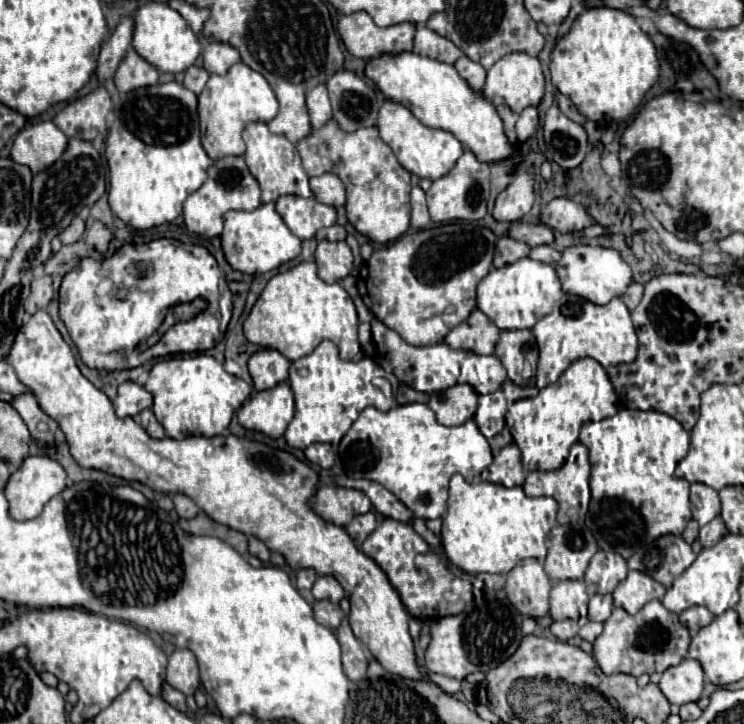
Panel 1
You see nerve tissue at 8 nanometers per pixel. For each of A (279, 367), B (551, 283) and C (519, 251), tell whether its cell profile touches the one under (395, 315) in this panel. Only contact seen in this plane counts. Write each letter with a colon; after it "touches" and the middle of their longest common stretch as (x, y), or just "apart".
A: apart
B: touches (477, 286)
C: touches (493, 253)

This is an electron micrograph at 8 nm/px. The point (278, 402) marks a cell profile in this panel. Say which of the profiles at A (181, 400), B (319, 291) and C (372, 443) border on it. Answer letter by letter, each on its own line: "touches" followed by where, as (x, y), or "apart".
A: touches (244, 402)
B: apart
C: apart

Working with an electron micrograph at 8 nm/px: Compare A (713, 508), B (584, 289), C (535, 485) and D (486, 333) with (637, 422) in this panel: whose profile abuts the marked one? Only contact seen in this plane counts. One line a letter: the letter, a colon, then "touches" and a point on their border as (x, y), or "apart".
A: touches (689, 501)
B: apart
C: touches (589, 470)
D: apart

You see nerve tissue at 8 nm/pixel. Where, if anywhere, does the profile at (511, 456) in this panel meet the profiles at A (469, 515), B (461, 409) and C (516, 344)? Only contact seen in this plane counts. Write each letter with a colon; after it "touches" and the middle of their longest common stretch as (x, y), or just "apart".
A: touches (498, 482)
B: apart
C: apart

